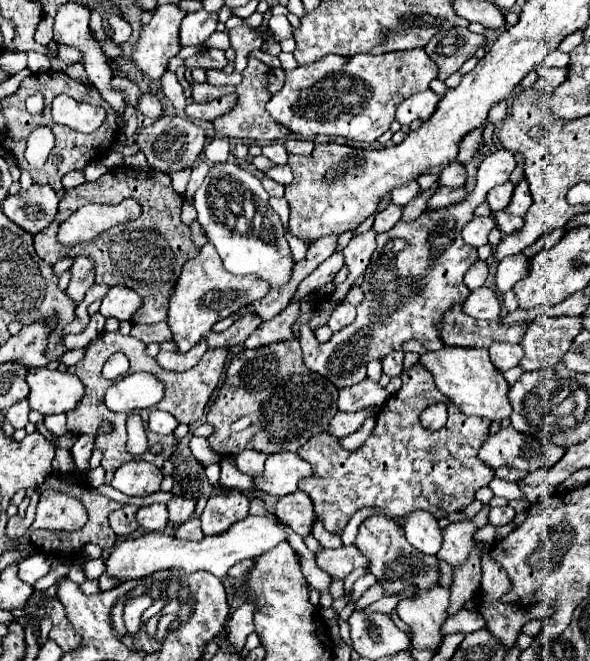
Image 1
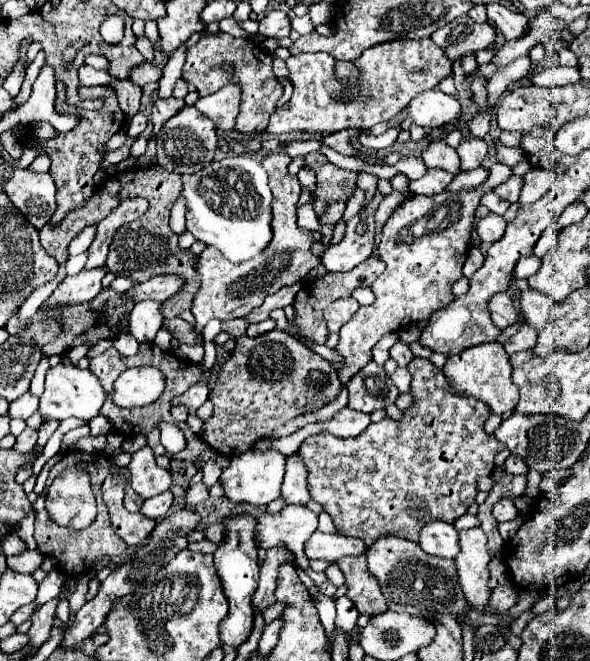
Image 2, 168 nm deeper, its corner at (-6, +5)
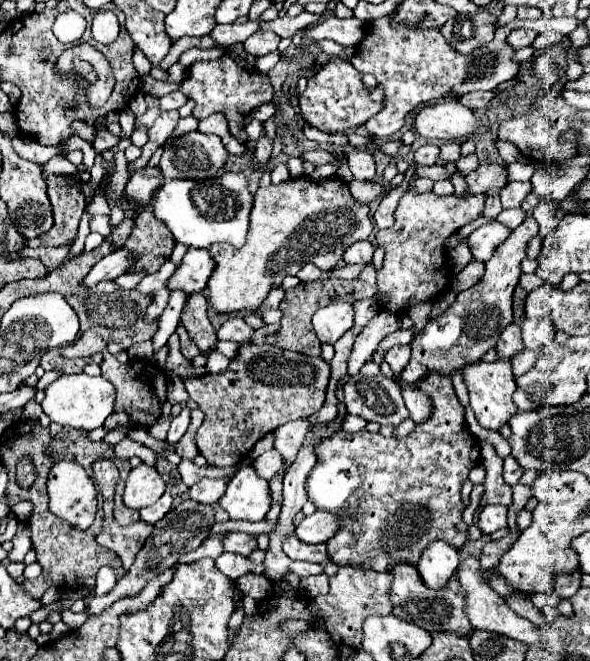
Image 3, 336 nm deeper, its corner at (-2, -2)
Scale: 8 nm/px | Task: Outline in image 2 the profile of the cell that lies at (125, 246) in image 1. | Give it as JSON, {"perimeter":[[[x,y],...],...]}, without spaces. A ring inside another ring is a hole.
{"perimeter":[[[158,164],[142,166],[142,168],[136,168],[130,172],[116,172],[110,178],[106,178],[106,182],[98,190],[94,190],[92,198],[86,202],[84,208],[70,212],[70,216],[66,216],[66,220],[62,220],[62,224],[58,224],[58,226],[50,226],[50,224],[44,226],[40,230],[40,244],[50,256],[56,258],[58,264],[62,264],[68,258],[68,244],[86,226],[98,224],[100,216],[108,216],[118,206],[118,202],[122,202],[126,196],[144,196],[150,202],[146,214],[140,216],[136,222],[122,226],[118,230],[118,236],[114,238],[114,244],[110,246],[106,268],[108,268],[108,272],[114,272],[114,274],[130,274],[130,276],[134,274],[136,282],[146,282],[150,276],[154,276],[154,272],[184,276],[186,286],[162,304],[162,316],[164,318],[176,318],[178,316],[178,318],[184,318],[190,324],[194,324],[196,320],[192,316],[192,300],[200,288],[200,276],[194,270],[194,256],[190,256],[190,250],[178,248],[178,236],[168,226],[170,210],[178,198],[180,184],[182,184],[182,180],[176,172],[164,170]]]}

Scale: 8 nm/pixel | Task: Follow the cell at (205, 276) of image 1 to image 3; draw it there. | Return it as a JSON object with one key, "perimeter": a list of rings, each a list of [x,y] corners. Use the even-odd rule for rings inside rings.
{"perimeter":[[[338,177],[314,183],[288,179],[280,185],[260,187],[254,195],[246,247],[238,251],[226,243],[210,247],[216,263],[206,287],[210,307],[216,313],[256,311],[266,295],[280,287],[286,275],[296,275],[308,261],[320,269],[332,269],[342,259],[346,247],[368,239],[372,231],[368,211],[368,205],[360,205],[350,197],[348,185]]]}

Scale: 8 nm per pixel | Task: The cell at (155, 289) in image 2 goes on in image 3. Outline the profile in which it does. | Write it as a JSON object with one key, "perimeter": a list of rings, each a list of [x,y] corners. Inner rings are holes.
{"perimeter":[[[188,249],[178,265],[176,273],[168,279],[168,291],[184,291],[184,293],[200,293],[206,287],[206,281],[214,269],[214,261],[208,249]]]}

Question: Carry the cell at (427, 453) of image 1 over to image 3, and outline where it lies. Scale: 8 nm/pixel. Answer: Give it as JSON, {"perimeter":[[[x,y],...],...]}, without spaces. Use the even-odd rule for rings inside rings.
{"perimeter":[[[426,375],[426,379],[418,383],[418,389],[432,399],[432,413],[426,421],[418,423],[410,435],[382,437],[380,433],[370,433],[366,429],[354,435],[338,431],[338,435],[322,439],[316,447],[318,461],[308,475],[306,491],[308,499],[318,509],[340,517],[340,529],[328,541],[328,555],[336,565],[350,563],[358,567],[372,567],[376,571],[388,571],[396,561],[416,565],[428,541],[446,539],[456,549],[466,543],[468,527],[462,521],[464,505],[460,489],[468,473],[480,463],[480,443],[468,431],[464,419],[466,409],[460,405],[448,375]]]}

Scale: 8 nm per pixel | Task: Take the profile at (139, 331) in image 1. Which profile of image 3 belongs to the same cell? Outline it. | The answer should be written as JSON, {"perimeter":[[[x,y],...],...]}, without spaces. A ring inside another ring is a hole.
{"perimeter":[[[178,325],[176,333],[180,335],[180,351],[182,351],[182,355],[184,355],[186,359],[194,359],[196,355],[200,355],[198,345],[188,337],[188,333],[186,333],[186,329],[184,329],[182,325]]]}

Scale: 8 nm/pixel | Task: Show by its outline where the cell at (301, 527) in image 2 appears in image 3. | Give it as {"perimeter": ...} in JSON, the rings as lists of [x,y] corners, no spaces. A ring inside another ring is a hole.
{"perimeter":[[[316,511],[300,521],[296,527],[298,539],[302,543],[326,543],[338,531],[338,517],[328,511]]]}

